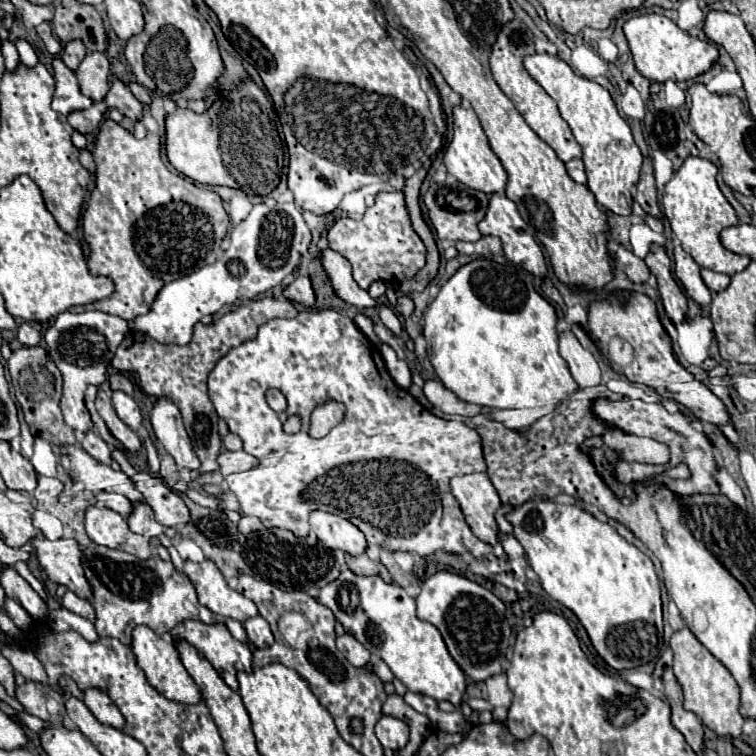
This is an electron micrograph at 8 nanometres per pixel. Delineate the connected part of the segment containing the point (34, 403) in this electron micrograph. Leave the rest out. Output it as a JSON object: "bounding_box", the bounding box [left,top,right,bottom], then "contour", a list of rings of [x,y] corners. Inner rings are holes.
{"bounding_box":[7,345,75,445],"contour":[[[35,345],[35,347],[19,347],[13,351],[11,359],[7,361],[11,379],[13,379],[13,389],[17,403],[21,405],[23,417],[35,437],[43,437],[45,441],[53,445],[65,445],[65,443],[75,443],[75,433],[73,429],[67,429],[63,425],[63,415],[59,409],[59,399],[63,393],[63,383],[61,383],[61,373],[57,373],[57,367],[49,353]],[[55,369],[55,371],[49,371]]]}

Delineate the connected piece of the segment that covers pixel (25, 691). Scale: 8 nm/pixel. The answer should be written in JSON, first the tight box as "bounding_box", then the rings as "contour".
{"bounding_box":[15,681,65,725],"contour":[[[27,681],[15,689],[15,699],[23,705],[23,711],[35,715],[53,725],[61,725],[65,717],[63,697],[53,689],[47,689],[45,683]]]}

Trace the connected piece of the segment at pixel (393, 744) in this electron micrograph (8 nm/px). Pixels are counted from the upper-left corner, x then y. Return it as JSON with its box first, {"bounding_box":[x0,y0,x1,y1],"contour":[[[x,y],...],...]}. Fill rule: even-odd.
{"bounding_box":[375,715,409,751],"contour":[[[383,715],[377,725],[375,725],[375,735],[379,739],[379,743],[387,749],[393,749],[393,751],[399,751],[407,745],[409,741],[409,729],[403,721],[395,719],[395,717],[387,717]]]}

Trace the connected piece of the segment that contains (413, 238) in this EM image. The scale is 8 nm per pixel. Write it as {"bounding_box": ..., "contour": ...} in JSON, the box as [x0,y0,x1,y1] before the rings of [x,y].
{"bounding_box":[329,191,425,291],"contour":[[[401,191],[379,193],[361,221],[337,219],[329,229],[329,249],[351,261],[353,279],[365,291],[373,281],[401,283],[403,279],[411,279],[425,265],[425,245],[411,229]]]}

